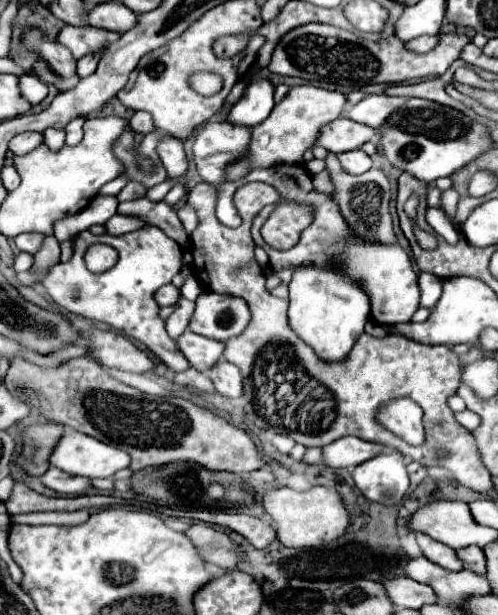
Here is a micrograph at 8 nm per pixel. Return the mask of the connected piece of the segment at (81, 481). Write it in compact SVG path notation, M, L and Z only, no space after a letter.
M49 468L41 478L39 478L47 488L53 488L59 494L69 494L69 496L79 496L91 490L91 480L83 476L71 476L59 468Z

